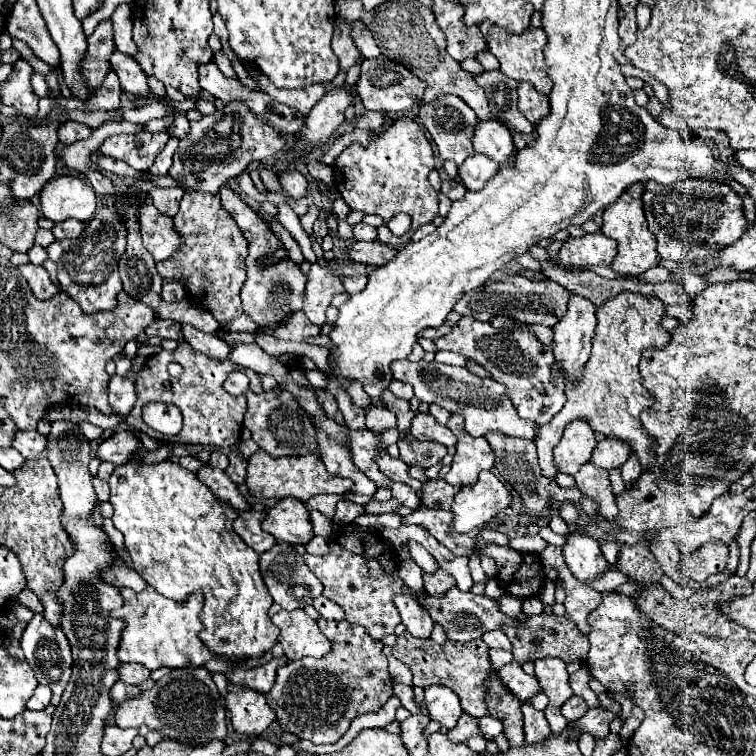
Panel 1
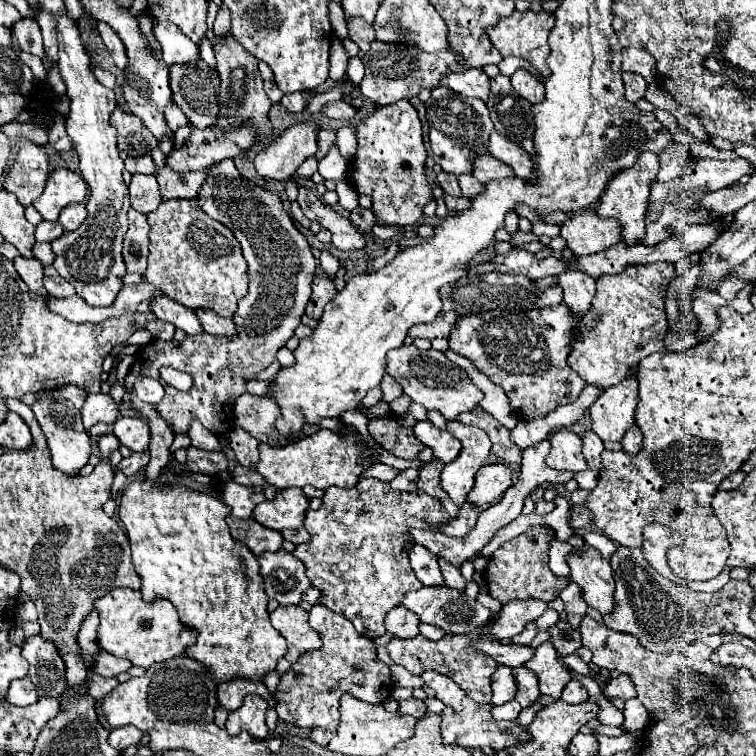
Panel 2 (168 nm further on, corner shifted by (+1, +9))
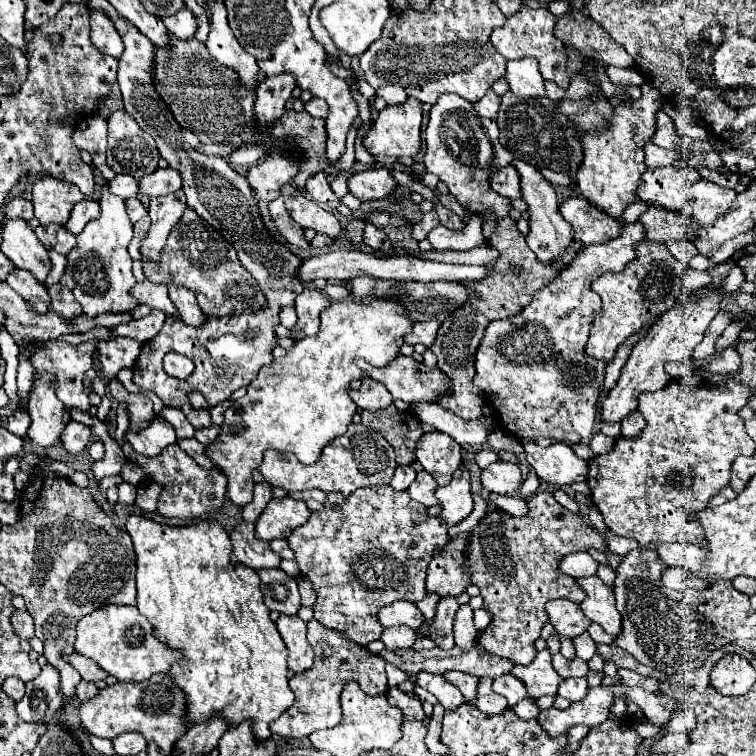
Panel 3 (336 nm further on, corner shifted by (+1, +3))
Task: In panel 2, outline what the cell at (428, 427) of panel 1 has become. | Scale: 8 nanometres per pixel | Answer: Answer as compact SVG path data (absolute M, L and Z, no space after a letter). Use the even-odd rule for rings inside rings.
M418 421L414 425L414 435L418 437L418 441L422 441L424 445L432 447L434 451L434 457L444 461L444 463L450 463L458 457L460 453L460 441L454 439L454 435L450 435L448 431L442 431L438 427L434 427L430 421Z

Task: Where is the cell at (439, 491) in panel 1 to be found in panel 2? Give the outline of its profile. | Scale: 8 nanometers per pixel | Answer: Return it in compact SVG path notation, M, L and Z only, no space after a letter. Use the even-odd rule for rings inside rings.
M430 461L428 465L424 465L420 469L420 477L418 477L418 489L422 489L424 493L428 493L430 497L442 501L448 497L448 493L440 487L440 473L442 473L444 463L442 461Z

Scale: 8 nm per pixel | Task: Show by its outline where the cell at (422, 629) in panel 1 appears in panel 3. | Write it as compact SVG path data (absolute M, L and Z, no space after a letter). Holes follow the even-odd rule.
M390 627L384 629L380 641L386 645L386 649L408 649L416 641L416 633L410 627Z

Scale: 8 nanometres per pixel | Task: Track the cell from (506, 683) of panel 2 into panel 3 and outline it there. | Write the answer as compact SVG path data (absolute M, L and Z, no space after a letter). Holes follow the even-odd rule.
M486 677L478 681L478 699L474 699L472 705L486 715L496 715L508 707L506 699L492 691L492 679L486 679Z

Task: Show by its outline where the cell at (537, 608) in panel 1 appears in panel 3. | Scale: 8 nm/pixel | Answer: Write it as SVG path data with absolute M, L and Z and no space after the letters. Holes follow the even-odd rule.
M448 671L448 673L444 673L444 677L446 677L452 685L456 685L456 687L462 691L462 695L464 695L466 699L472 701L472 699L476 697L478 677L466 675L466 673L460 673L460 671Z

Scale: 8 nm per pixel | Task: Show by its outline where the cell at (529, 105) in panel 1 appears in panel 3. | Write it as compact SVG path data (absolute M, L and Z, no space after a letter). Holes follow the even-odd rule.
M526 57L508 61L506 81L510 91L516 97L542 97L544 95L544 79L538 71L538 61Z

